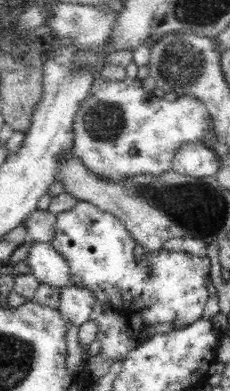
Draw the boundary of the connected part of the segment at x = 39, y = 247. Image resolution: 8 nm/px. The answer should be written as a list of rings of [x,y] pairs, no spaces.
[[[34,242],[26,258],[33,277],[40,282],[59,288],[71,286],[71,271],[67,261],[55,251],[51,242]]]

